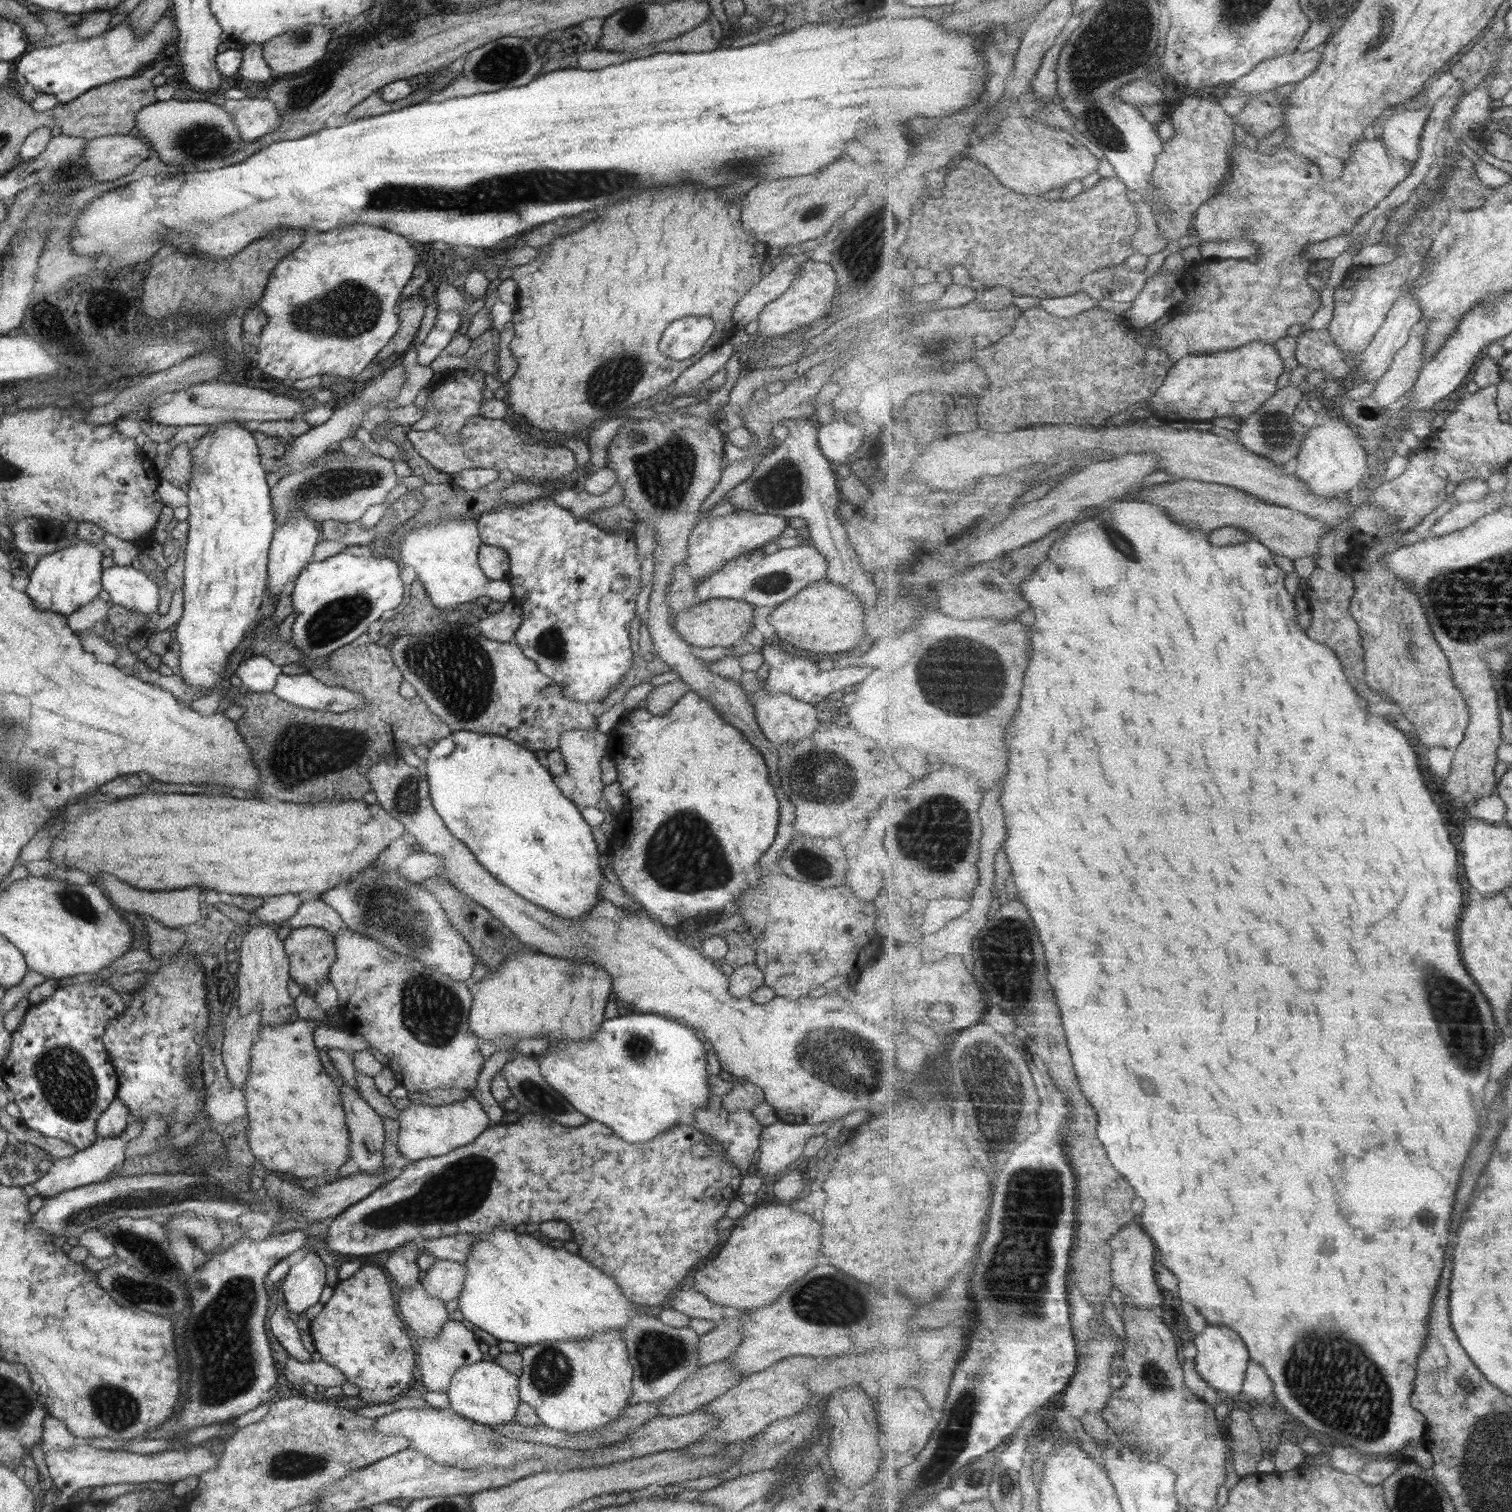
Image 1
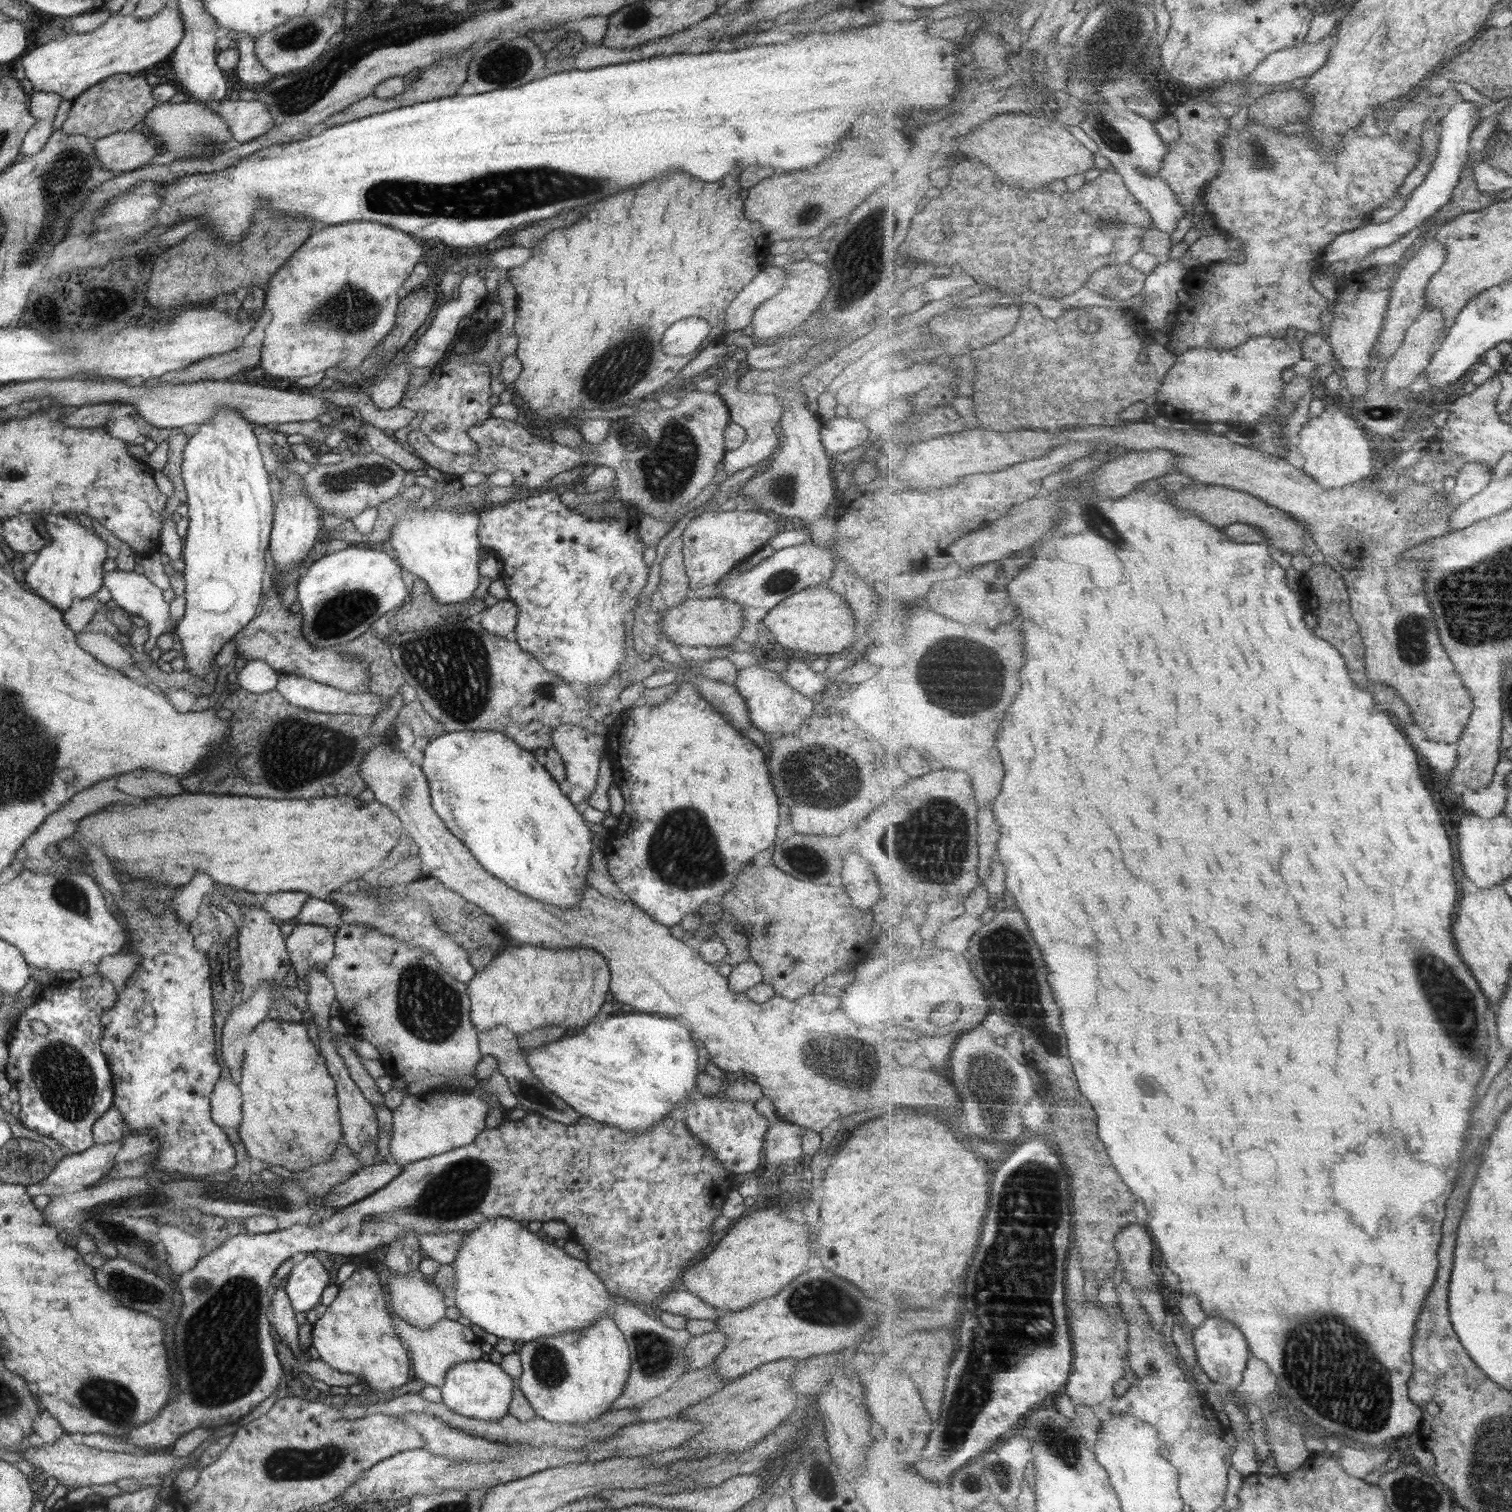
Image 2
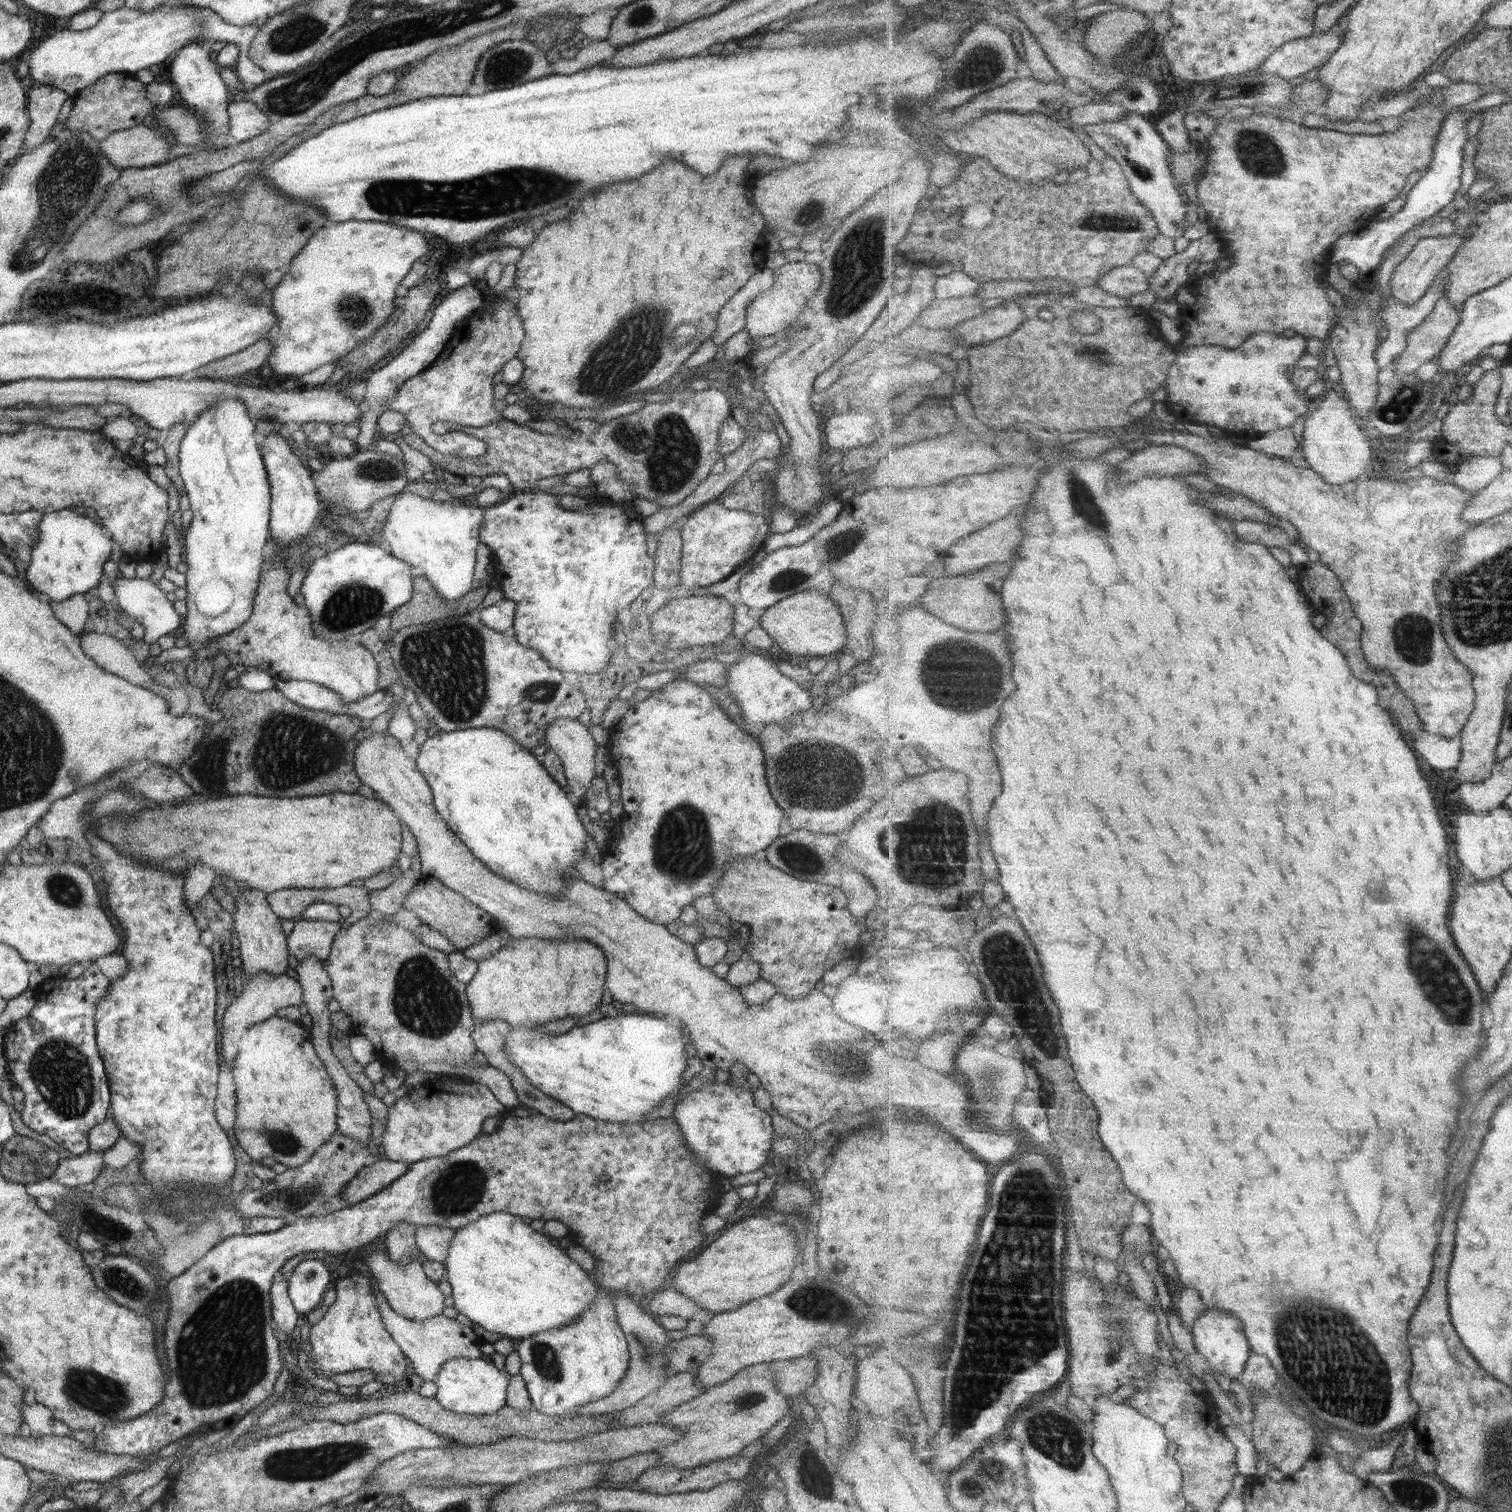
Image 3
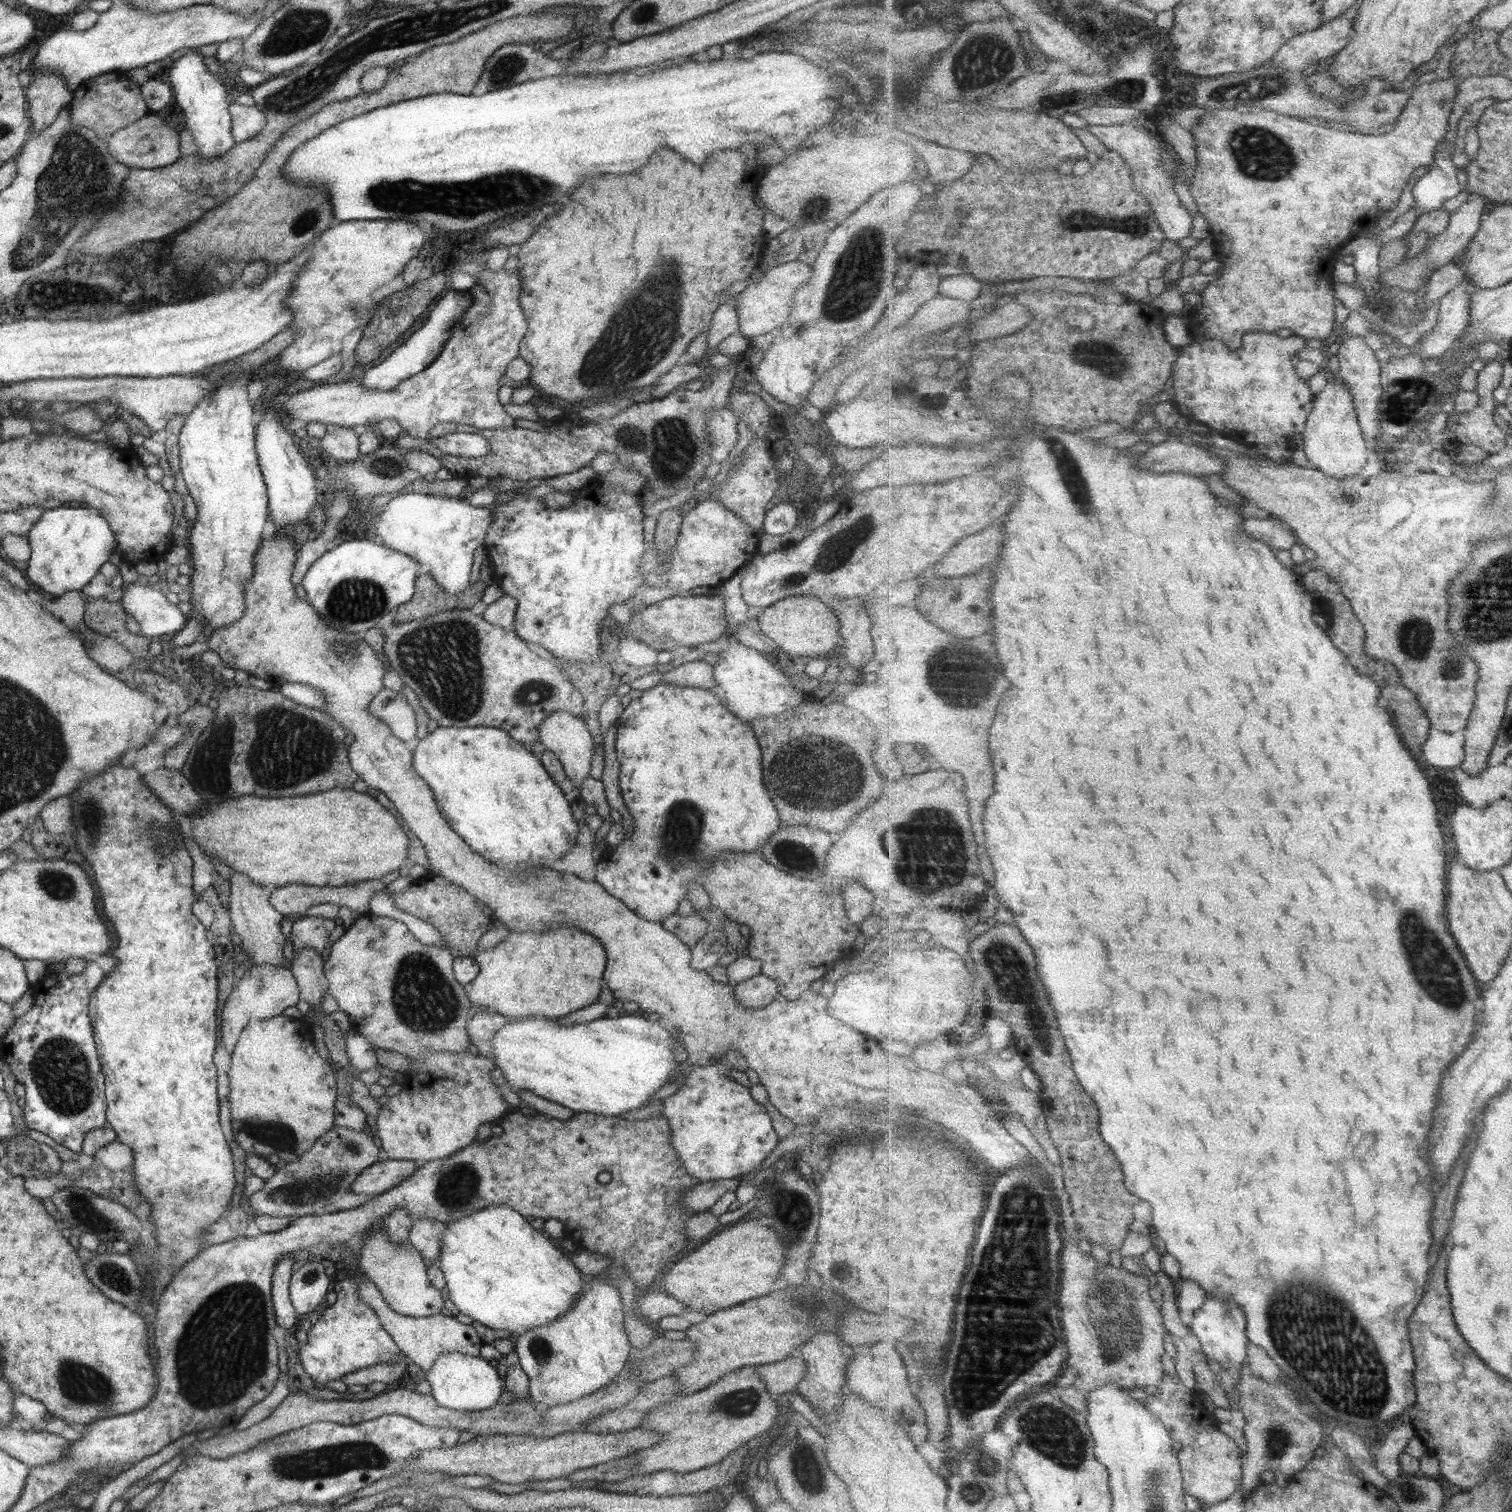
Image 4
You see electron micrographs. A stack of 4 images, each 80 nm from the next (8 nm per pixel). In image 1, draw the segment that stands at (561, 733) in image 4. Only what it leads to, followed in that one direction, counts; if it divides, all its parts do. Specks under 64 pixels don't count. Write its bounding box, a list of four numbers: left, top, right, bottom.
[558,728,607,807]

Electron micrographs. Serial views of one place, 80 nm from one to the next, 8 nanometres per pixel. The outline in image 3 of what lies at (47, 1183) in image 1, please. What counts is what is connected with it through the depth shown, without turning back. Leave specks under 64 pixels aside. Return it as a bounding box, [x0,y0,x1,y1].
[50,1150,105,1190]

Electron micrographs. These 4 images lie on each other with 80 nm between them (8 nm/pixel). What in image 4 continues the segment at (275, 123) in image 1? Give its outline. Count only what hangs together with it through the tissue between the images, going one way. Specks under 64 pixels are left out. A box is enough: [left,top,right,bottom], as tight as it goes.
[228,103,266,143]

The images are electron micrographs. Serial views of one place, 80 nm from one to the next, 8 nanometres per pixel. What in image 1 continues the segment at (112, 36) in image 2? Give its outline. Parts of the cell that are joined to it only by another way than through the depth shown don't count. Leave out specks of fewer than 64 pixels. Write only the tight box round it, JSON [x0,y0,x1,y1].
[15,15,173,104]

